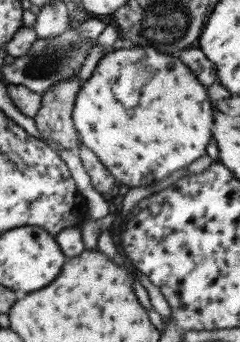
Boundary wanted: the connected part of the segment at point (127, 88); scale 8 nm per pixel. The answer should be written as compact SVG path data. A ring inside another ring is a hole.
M132 47L116 49L101 57L77 91L71 120L79 143L92 150L115 181L131 188L161 180L204 155L210 139L212 105L208 103L206 89L176 57L162 55L152 47Z

